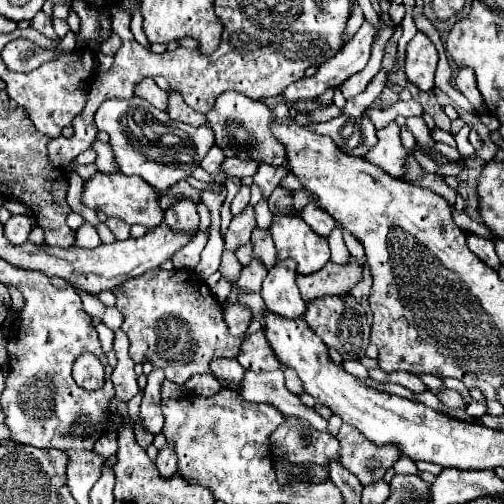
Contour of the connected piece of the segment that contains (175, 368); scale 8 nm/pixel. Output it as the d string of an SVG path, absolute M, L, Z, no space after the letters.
M155 269L143 273L141 277L135 277L133 281L125 281L125 285L121 285L121 289L115 289L113 293L117 295L115 307L125 317L121 329L129 337L131 359L135 363L151 363L155 367L161 367L165 371L165 377L173 383L183 385L195 373L209 373L209 361L213 357L237 357L239 353L239 345L243 339L231 337L227 333L219 301L207 289L203 279L199 281L199 277L193 271L189 273L185 269Z

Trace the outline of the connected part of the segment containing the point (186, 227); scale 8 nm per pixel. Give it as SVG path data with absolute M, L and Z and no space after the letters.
M187 197L175 201L167 211L165 211L165 225L177 231L195 231L199 225L199 215L195 209L195 203Z

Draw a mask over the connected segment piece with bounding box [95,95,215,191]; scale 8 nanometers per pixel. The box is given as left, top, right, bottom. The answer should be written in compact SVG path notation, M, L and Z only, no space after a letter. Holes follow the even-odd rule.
M133 95L129 101L105 101L95 113L97 129L105 129L109 133L109 143L115 153L115 161L123 175L137 175L145 179L159 191L173 187L177 181L187 179L195 167L199 167L201 159L215 143L213 131L209 125L191 127L179 121L173 121L165 111L149 105L149 101L141 101L141 97ZM141 125L163 125L161 135L149 139Z

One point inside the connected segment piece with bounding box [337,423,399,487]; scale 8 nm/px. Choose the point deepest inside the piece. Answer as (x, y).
(369, 462)

